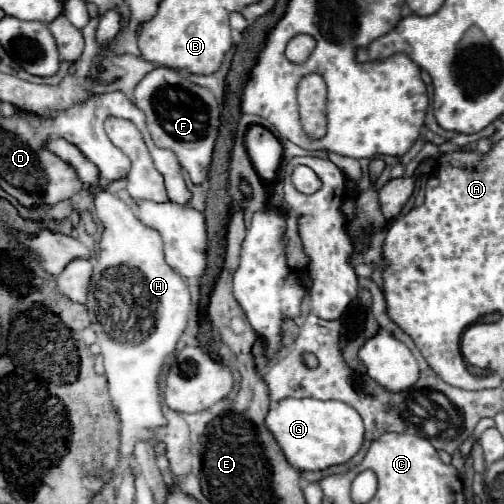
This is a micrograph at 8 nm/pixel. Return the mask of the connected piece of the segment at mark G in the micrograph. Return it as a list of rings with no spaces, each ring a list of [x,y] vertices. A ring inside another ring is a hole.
[[[286,398],[278,404],[272,404],[266,416],[266,428],[274,434],[288,464],[306,472],[346,464],[360,452],[364,444],[364,422],[360,414],[356,414],[352,406],[336,400],[324,402],[316,398]]]

